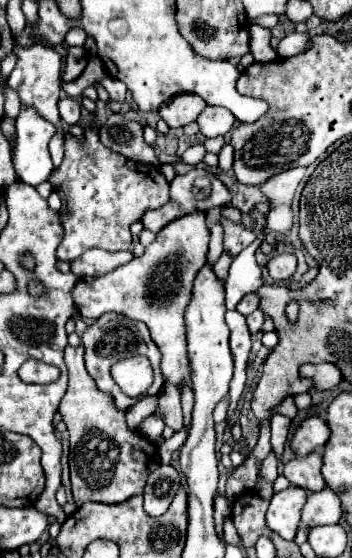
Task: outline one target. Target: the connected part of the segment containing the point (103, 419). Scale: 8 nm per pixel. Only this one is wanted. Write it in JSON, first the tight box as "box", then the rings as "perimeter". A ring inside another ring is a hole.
{"box":[59,346,159,504],"perimeter":[[[83,346],[65,348],[65,364],[69,370],[69,390],[61,400],[59,412],[71,434],[71,486],[75,504],[101,502],[119,504],[135,494],[143,494],[143,486],[153,466],[159,464],[159,454],[153,442],[143,438],[141,432],[131,430],[125,422],[125,412],[115,408],[109,394],[101,392],[83,364]]]}

